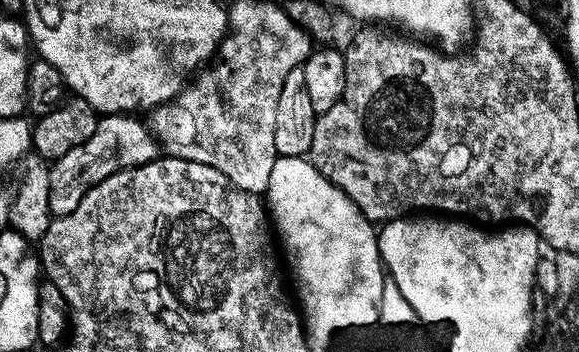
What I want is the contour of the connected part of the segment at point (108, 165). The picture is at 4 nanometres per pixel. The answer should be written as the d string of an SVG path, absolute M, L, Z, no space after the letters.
M134 114L103 115L96 126L96 134L92 134L92 138L88 138L88 142L68 150L68 154L64 154L60 159L49 165L50 189L48 190L48 202L50 203L50 211L54 216L72 214L72 210L76 210L76 206L80 206L80 198L84 198L84 194L88 194L88 190L92 186L96 186L104 178L116 174L120 169L135 168L141 164L147 164L150 160L159 159L160 145L157 139L152 135L151 129L143 121L142 125L137 120L138 118Z

